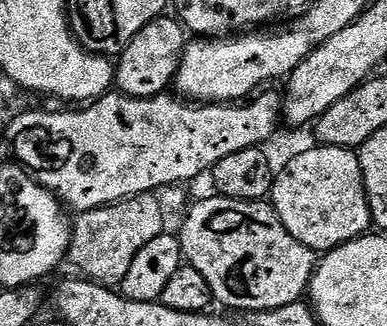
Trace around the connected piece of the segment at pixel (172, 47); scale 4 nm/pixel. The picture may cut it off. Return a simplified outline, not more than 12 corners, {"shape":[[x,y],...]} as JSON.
{"shape":[[177,18],[146,23],[117,56],[130,97],[171,90],[188,42]]}

